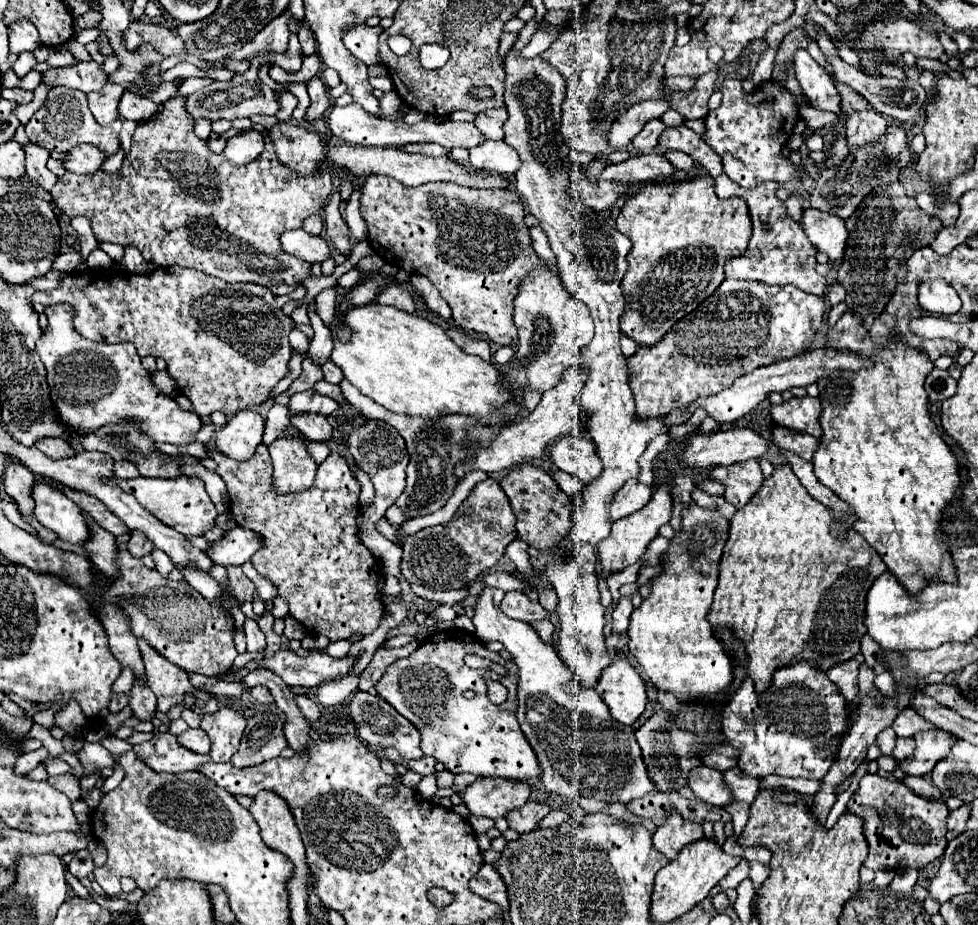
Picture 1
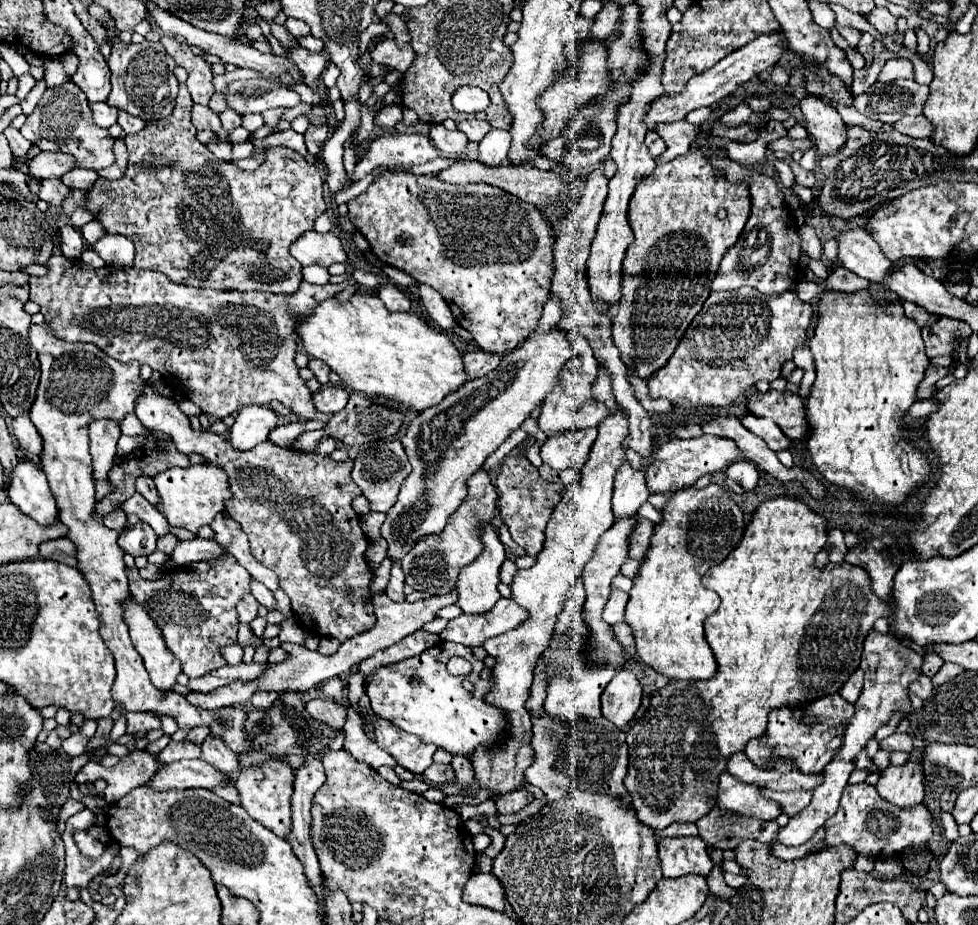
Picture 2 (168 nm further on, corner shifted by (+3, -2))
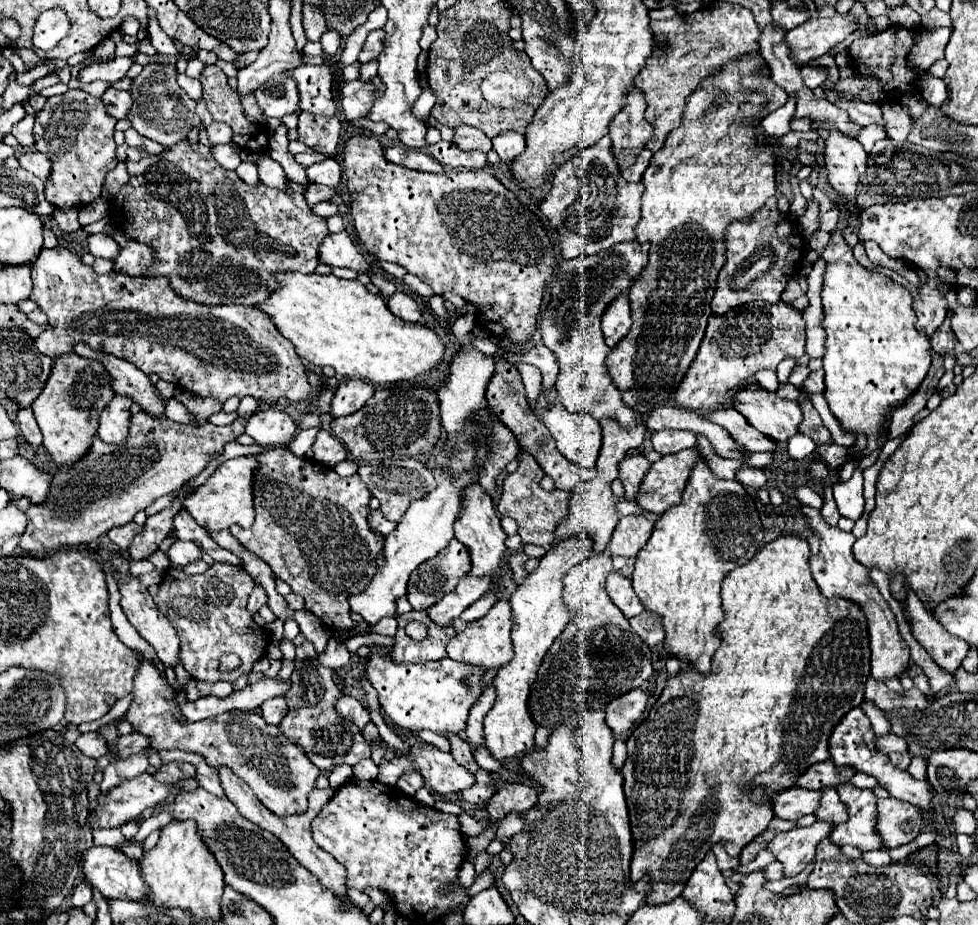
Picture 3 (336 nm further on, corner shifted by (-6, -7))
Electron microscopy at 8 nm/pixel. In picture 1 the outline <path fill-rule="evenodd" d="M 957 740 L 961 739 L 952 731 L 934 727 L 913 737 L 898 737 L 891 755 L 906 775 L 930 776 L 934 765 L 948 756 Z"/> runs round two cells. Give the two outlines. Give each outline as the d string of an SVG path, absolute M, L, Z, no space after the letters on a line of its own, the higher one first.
M934 727L929 731L917 732L913 736L916 743L916 751L905 763L901 764L901 770L909 776L930 776L934 765L952 750L957 740L961 740L952 731L944 731Z
M898 737L891 755L894 757L896 765L901 766L902 763L913 756L914 751L916 751L916 743L913 737Z

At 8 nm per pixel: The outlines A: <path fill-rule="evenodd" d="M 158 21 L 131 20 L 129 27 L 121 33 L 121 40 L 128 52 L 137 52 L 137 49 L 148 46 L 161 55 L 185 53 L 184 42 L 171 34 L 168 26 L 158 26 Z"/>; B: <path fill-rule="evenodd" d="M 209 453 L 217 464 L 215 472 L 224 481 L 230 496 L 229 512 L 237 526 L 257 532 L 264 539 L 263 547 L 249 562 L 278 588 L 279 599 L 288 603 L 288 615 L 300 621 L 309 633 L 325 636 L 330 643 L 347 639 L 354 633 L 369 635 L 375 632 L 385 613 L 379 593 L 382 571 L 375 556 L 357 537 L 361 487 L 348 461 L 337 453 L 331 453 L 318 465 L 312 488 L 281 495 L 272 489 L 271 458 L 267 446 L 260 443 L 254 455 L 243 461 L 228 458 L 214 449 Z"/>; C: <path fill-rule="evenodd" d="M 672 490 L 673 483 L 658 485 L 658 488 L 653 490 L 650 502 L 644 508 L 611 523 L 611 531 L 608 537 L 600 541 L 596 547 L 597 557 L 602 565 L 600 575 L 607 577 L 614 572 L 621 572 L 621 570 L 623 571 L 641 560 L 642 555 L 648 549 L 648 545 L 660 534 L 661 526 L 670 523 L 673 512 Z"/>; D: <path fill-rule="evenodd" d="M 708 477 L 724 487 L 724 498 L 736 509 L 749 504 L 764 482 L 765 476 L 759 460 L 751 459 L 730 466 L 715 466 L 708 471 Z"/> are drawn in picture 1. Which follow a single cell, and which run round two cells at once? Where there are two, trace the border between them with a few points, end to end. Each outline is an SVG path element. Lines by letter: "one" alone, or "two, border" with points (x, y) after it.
A: one
B: one
C: one
D: one

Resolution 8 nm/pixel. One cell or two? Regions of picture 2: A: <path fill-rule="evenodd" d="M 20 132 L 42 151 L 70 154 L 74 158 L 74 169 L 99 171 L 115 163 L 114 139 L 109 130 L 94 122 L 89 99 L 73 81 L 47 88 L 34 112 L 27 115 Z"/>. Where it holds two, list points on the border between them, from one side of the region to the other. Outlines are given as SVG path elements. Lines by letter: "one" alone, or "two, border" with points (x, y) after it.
A: one

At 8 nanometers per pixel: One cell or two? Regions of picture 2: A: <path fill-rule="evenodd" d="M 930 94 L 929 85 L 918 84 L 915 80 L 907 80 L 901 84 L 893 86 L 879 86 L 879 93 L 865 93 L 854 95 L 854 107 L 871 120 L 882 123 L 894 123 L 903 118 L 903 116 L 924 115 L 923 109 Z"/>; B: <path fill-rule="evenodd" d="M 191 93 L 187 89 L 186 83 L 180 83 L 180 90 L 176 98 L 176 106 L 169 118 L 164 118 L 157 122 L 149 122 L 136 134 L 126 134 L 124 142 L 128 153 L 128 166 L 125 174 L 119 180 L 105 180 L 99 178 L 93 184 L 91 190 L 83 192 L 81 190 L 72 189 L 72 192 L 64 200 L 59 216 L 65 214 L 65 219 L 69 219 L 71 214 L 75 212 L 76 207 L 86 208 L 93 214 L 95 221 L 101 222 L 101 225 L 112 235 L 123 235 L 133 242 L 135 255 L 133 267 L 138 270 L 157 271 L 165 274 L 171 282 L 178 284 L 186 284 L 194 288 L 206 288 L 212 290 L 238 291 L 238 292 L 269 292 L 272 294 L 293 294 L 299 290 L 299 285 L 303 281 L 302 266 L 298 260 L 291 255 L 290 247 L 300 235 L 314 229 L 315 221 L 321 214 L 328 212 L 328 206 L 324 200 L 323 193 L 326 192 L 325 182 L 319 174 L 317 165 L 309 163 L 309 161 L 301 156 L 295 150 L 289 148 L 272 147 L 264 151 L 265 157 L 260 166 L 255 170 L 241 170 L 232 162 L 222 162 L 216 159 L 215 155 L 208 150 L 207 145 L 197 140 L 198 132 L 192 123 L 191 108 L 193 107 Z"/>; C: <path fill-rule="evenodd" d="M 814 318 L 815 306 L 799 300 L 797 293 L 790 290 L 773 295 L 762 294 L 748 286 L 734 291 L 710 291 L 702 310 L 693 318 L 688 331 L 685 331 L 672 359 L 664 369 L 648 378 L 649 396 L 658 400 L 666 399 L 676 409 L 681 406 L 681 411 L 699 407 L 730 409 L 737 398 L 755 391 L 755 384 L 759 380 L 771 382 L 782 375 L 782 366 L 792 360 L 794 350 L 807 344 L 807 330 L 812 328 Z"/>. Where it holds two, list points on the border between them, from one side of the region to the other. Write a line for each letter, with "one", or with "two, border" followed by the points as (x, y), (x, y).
A: one
B: one
C: one

